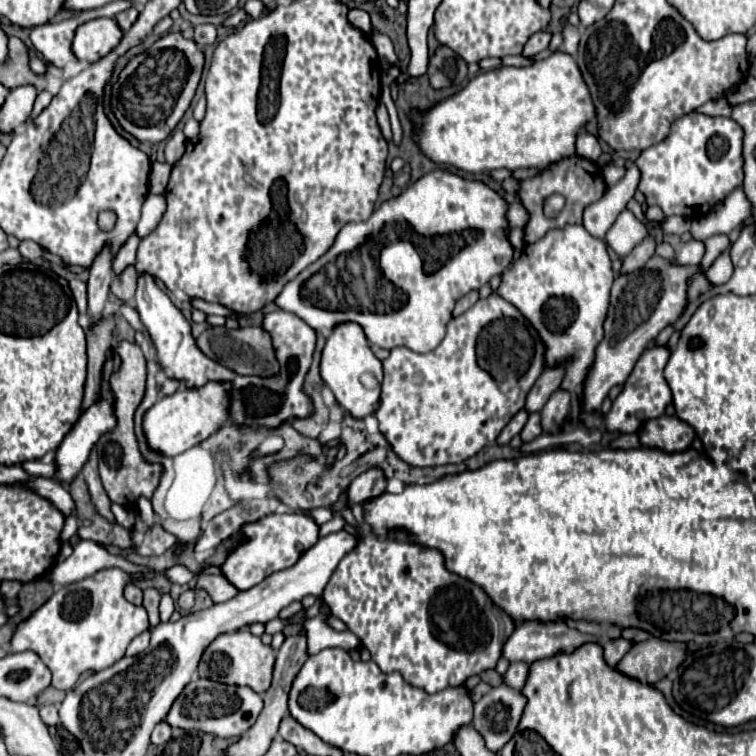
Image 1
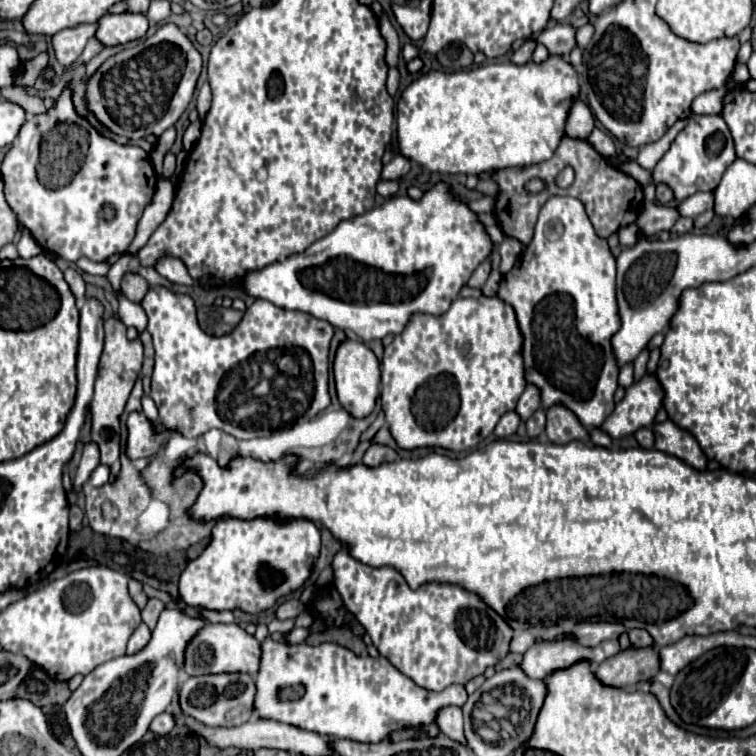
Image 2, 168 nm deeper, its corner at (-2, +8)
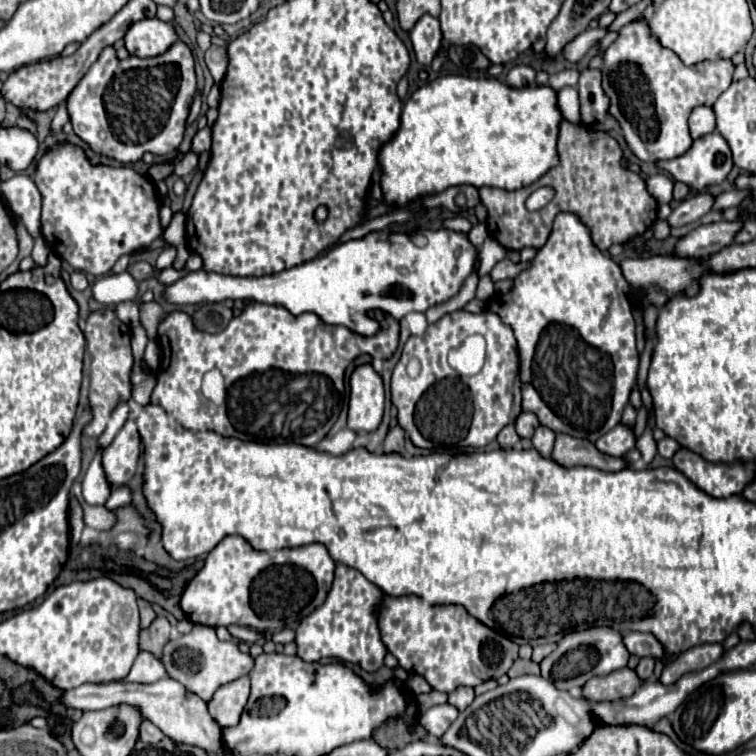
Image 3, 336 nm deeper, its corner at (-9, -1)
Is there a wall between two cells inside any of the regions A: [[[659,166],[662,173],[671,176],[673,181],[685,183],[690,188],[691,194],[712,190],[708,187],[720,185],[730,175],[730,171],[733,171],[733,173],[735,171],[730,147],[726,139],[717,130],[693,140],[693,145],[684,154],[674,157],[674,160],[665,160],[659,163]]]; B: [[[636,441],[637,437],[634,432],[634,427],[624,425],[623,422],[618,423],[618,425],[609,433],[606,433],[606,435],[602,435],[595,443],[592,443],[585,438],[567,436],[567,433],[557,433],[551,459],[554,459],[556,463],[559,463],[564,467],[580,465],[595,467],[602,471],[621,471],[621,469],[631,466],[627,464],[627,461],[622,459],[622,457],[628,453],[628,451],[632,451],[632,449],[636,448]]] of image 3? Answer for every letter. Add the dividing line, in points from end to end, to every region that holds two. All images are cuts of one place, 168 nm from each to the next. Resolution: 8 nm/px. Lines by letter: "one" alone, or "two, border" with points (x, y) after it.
A: one
B: two, border (595, 443), (595, 447), (599, 451), (621, 458)

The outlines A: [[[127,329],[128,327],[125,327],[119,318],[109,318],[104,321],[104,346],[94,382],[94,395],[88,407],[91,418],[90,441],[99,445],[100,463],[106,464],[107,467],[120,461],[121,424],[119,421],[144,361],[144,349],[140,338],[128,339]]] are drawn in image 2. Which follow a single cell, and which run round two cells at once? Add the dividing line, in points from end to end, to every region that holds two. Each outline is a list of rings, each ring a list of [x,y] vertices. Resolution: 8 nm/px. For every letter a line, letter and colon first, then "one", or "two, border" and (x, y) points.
A: one

